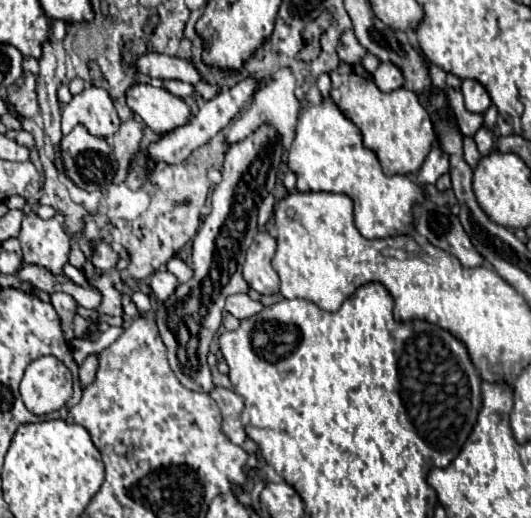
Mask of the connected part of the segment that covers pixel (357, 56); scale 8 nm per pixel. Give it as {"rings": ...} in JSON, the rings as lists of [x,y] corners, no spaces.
{"rings":[[[350,29],[350,31],[344,31],[344,33],[340,35],[340,43],[338,43],[336,51],[338,51],[338,57],[340,57],[344,63],[348,63],[348,65],[360,63],[362,57],[366,55],[366,49],[358,43],[358,39],[356,39],[356,35],[354,35],[352,29]]]}

